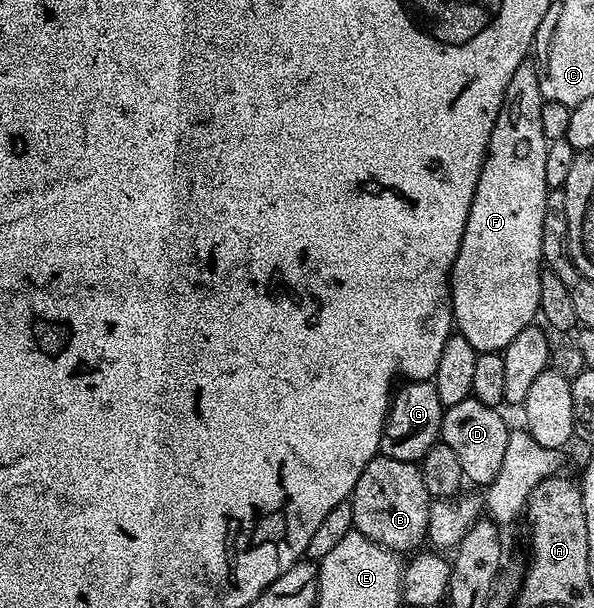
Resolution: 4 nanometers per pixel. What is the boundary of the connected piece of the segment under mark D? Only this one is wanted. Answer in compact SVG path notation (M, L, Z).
M468 398L457 402L443 413L442 443L449 446L457 454L461 462L464 481L480 486L491 484L501 470L501 462L505 462L505 446L509 435L509 427L503 421L498 407L490 408L485 402Z

